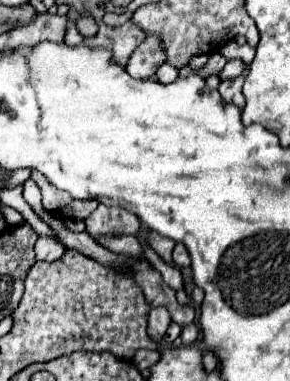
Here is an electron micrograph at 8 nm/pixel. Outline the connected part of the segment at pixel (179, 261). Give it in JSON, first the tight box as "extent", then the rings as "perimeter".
{"extent":[172,243,190,269],"perimeter":[[[180,243],[172,251],[172,259],[174,259],[174,265],[176,267],[182,267],[182,269],[188,269],[190,267],[190,255],[188,255],[186,247],[180,245]]]}

